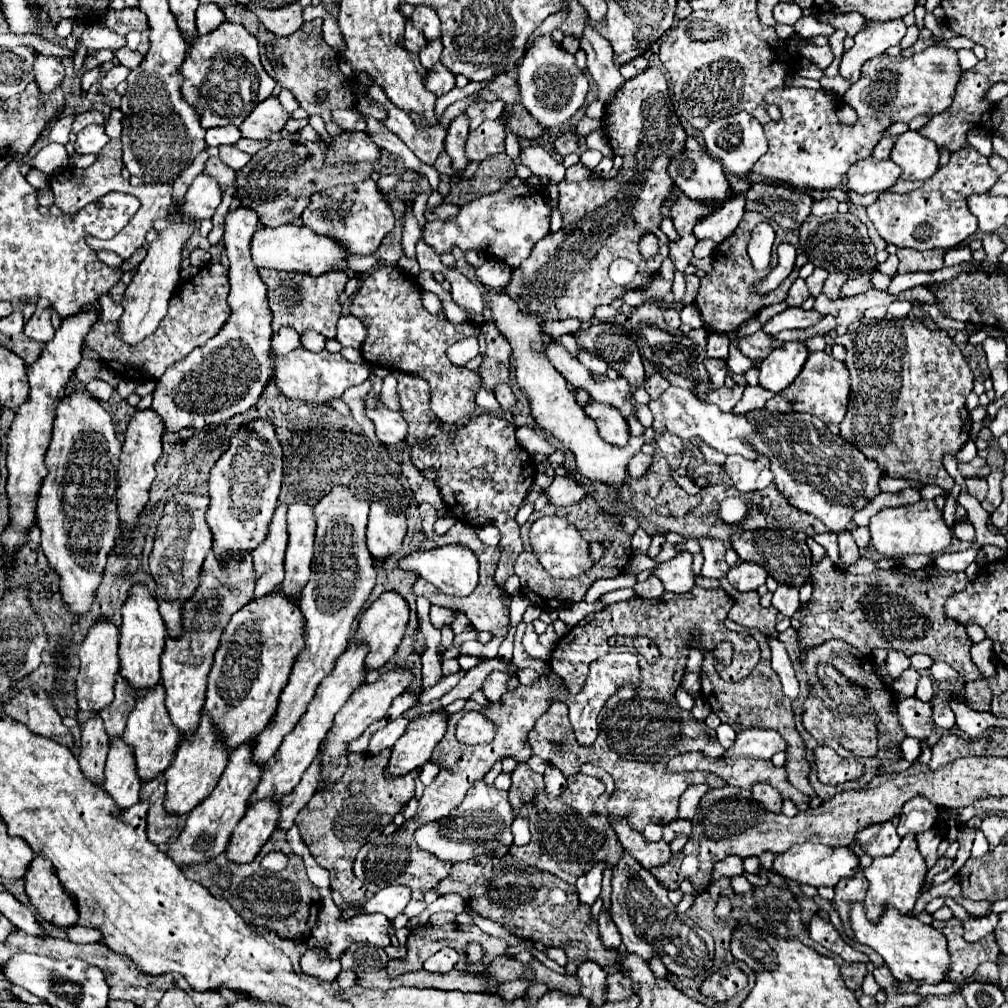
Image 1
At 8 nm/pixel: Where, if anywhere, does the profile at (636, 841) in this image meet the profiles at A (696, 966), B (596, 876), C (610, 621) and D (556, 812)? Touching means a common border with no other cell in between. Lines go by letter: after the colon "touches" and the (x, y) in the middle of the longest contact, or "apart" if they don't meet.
A: touches (636, 860)
B: apart
C: touches (628, 823)
D: touches (616, 834)

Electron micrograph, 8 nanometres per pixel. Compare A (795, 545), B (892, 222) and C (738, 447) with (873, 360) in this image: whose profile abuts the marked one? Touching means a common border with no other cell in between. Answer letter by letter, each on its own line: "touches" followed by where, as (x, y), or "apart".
A: apart
B: apart
C: touches (863, 453)

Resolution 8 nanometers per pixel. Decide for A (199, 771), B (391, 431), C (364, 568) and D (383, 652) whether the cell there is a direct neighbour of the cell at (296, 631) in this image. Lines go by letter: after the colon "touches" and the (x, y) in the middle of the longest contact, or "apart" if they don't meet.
A: touches (214, 732)
B: apart
C: touches (290, 671)
D: apart

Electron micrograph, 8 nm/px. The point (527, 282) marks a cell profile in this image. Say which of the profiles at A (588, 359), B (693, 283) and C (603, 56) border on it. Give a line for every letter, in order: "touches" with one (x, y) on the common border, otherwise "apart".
A: apart
B: apart
C: touches (616, 94)

